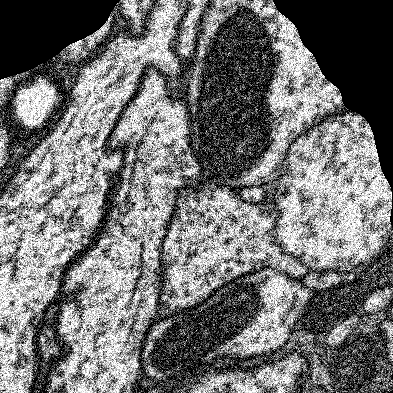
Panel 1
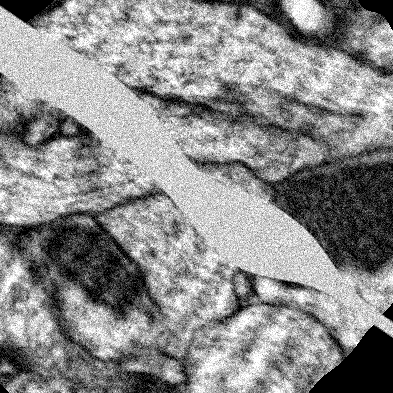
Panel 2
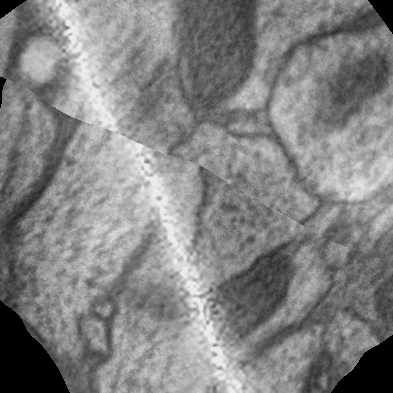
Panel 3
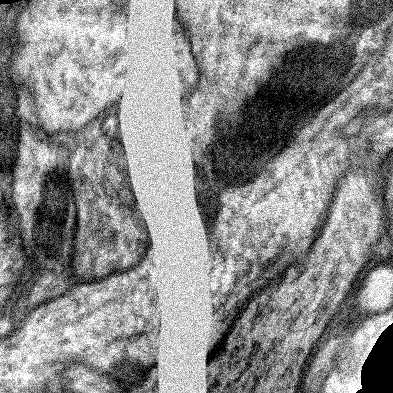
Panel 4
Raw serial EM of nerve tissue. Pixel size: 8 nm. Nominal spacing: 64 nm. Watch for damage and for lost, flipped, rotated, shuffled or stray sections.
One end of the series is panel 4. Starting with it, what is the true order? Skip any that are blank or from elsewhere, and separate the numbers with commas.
4, 1, 2, 3

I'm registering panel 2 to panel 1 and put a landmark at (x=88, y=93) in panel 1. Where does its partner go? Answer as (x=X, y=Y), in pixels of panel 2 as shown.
(x=320, y=64)

